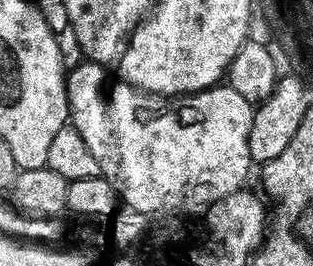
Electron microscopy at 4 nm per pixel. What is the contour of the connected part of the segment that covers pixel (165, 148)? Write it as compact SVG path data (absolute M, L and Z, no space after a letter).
M86 60L83 63L75 70L73 67L68 74L70 122L100 160L103 171L113 170L113 179L119 186L124 202L131 201L134 206L151 210L154 206L162 206L162 202L170 202L170 198L174 198L174 194L181 194L190 182L194 182L194 178L198 178L198 170L206 170L206 166L214 162L214 154L222 154L222 150L242 150L247 170L253 171L253 141L246 130L254 128L256 108L228 84L219 84L196 94L167 98L121 80L110 80L109 71L98 62Z

